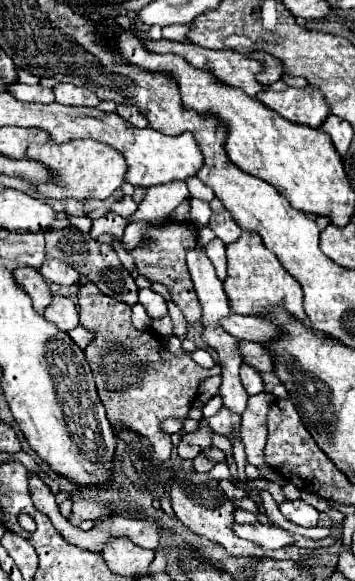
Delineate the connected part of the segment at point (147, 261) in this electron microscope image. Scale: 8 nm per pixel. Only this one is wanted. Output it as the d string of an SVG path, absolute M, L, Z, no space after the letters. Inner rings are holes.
M166 222L164 226L160 228L150 228L146 232L146 238L154 238L152 244L140 244L136 248L136 254L134 254L134 260L136 260L136 268L138 268L138 274L146 276L148 280L152 282L160 282L164 284L168 290L170 290L170 296L174 300L174 304L182 310L182 314L186 316L188 324L194 324L200 314L202 314L202 308L196 300L196 292L192 288L192 280L190 280L190 272L186 268L186 250L192 248L196 244L196 238L198 238L198 232L192 224L178 224L178 222Z

